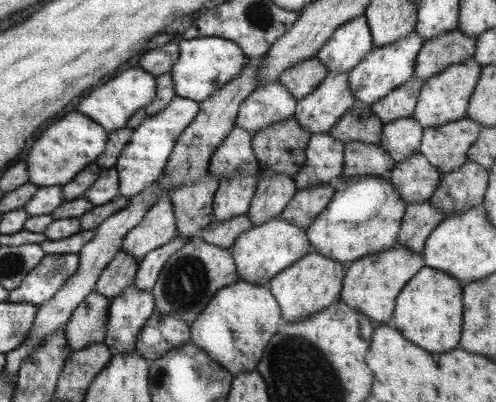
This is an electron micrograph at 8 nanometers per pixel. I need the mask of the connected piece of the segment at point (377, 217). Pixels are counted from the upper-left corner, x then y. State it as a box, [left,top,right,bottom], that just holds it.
[306,178,405,265]

